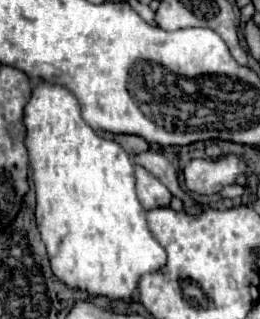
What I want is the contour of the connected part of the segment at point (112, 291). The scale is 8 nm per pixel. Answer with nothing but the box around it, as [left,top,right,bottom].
[25,80,167,302]

